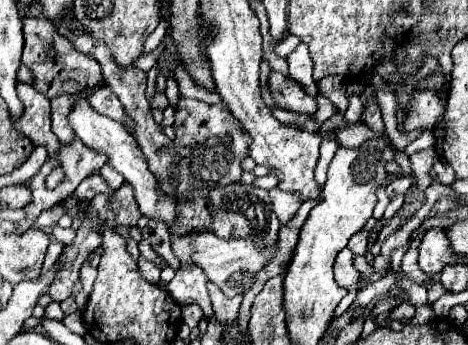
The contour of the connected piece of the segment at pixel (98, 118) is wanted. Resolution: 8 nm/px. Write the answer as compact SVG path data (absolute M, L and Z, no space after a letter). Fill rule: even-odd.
M73 93L75 95L75 105L71 107L69 111L69 125L73 127L75 135L93 151L97 153L103 153L107 155L107 165L111 165L115 171L119 171L127 183L133 185L135 189L135 199L137 199L137 205L141 209L143 215L147 217L155 217L155 219L161 219L165 223L171 223L175 219L175 201L169 199L167 195L159 195L155 191L157 187L157 177L147 169L147 161L145 161L145 155L139 151L139 147L135 145L135 139L133 135L125 129L123 123L119 121L113 121L111 117L107 115L101 115L97 113L91 103L81 97L81 93Z

